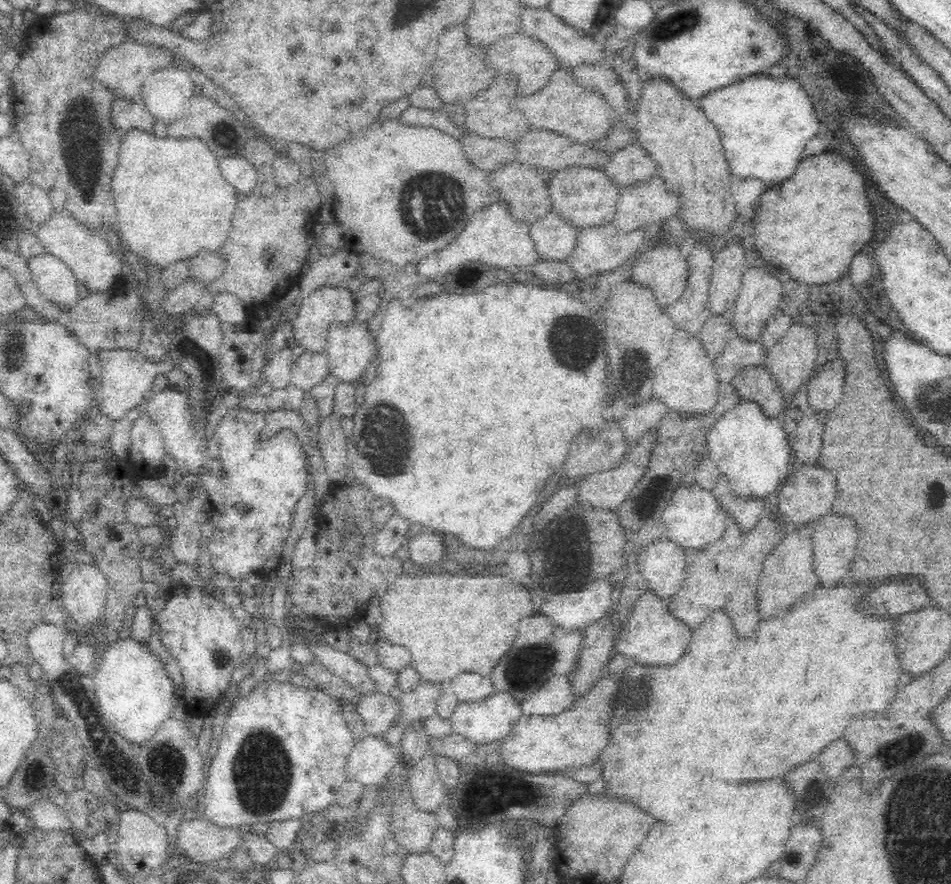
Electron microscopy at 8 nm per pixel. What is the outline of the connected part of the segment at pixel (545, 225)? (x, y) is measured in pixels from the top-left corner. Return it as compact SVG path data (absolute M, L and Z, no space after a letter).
M548 212L526 226L528 238L534 242L534 250L540 258L562 260L574 246L577 230L566 225L558 215Z

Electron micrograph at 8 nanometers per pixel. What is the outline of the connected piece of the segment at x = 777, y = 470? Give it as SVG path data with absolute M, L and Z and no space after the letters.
M740 401L720 414L707 431L703 445L716 470L728 479L730 489L747 499L765 500L768 492L778 490L789 472L790 450L781 423L764 416L756 403Z

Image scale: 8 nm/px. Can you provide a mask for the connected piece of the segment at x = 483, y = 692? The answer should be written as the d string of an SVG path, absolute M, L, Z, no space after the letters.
M463 672L455 676L446 688L454 693L458 703L475 703L495 693L490 675Z

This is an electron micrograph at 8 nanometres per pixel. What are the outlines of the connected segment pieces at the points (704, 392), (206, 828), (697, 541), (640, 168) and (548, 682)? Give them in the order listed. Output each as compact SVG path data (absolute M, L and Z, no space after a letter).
M676 334L672 344L672 352L666 360L660 362L660 366L654 372L654 386L652 386L652 394L650 394L650 403L662 403L670 412L676 414L680 421L690 420L690 418L698 419L698 416L704 416L706 412L710 412L718 400L718 384L716 384L716 374L714 374L714 366L710 364L710 360L704 356L704 352L700 352L700 344L696 338L686 340L686 336Z
M186 817L182 818L178 824L176 834L174 834L175 848L179 850L179 854L184 854L185 862L194 863L211 863L215 865L220 859L230 857L231 853L241 845L238 834L242 829L224 827L218 828L210 825L208 821L202 818Z
M698 484L692 488L678 488L673 492L674 496L670 499L668 508L663 512L663 523L665 534L680 548L692 548L692 550L706 550L710 548L724 532L726 518L728 516L720 510L716 504L716 499L711 491L706 492Z
M635 141L625 144L617 151L610 150L609 155L606 164L600 165L600 170L618 190L653 176L654 161L640 149L640 145Z
M551 673L526 700L521 702L527 715L552 716L568 707L571 692L569 674Z

